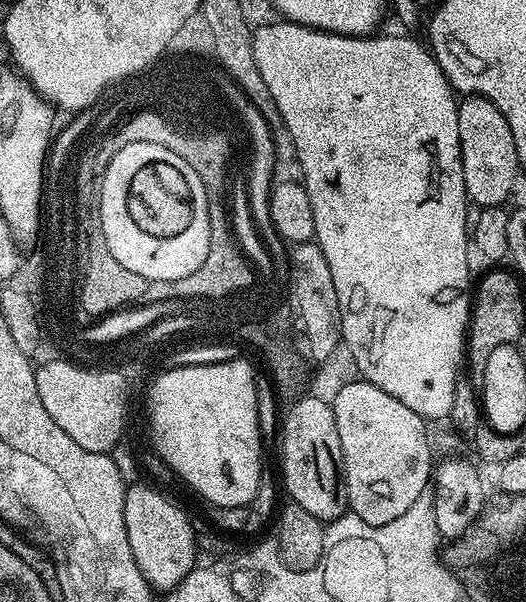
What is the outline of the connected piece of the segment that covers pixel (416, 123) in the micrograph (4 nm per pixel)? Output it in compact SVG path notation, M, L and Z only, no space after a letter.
M288 20L266 21L258 25L253 31L253 44L255 64L258 65L259 72L262 73L263 81L267 84L268 91L275 98L275 104L282 114L286 128L289 130L289 142L293 150L297 153L297 162L301 165L300 177L303 179L303 185L307 196L311 196L311 212L315 212L315 232L314 239L318 248L327 256L327 264L331 267L331 280L335 280L335 296L339 296L339 312L341 313L341 341L344 349L349 349L349 354L353 357L353 362L357 365L357 370L364 381L375 384L375 388L383 388L387 396L395 396L399 404L407 404L411 412L418 414L420 418L432 420L432 418L444 419L448 415L453 397L455 396L455 380L459 376L460 368L463 366L463 355L467 350L467 327L469 325L469 316L471 313L471 277L468 274L468 252L471 249L471 231L467 226L467 199L465 197L465 185L463 184L463 164L461 163L461 145L459 144L459 116L457 107L459 105L458 95L450 86L447 76L439 68L439 64L433 58L433 51L428 45L416 42L416 37L405 36L409 38L396 38L389 34L386 38L377 38L378 36L358 36L356 34L328 34L325 30L316 30L310 26L301 26L298 22Z

